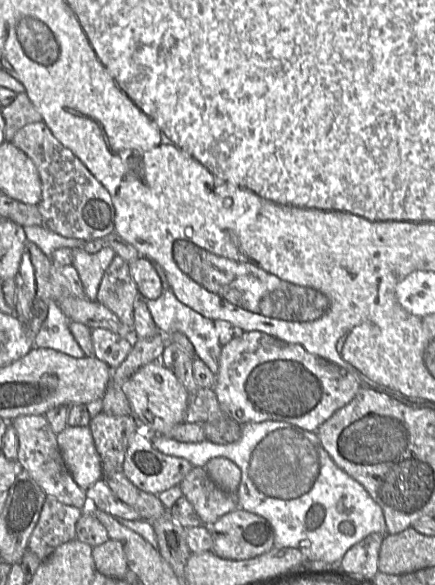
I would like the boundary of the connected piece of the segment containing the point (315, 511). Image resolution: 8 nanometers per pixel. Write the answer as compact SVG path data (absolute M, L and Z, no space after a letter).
M268 420L260 423L249 423L242 425L242 433L238 441L226 444L218 445L214 444L208 440L203 440L198 443L183 443L177 440L170 438L164 438L161 435L150 435L151 442L153 446L158 449L160 452L171 455L175 457L180 457L189 461L194 467L205 467L207 462L216 457L224 457L232 462L234 462L241 471L241 482L235 493L238 505L240 508L260 515L265 518L272 526L274 530L274 547L275 548L284 548L284 547L293 547L299 549L307 560L322 560L332 565L339 565L341 559L345 553L356 543L364 539L371 533L381 533L387 534L387 527L385 522L385 517L381 507L373 500L369 495L366 489L355 479L349 476L345 471L336 465L332 460L330 455L322 447L321 441L319 440L316 432L310 432L304 429L301 429L291 423L285 421L276 421Z

